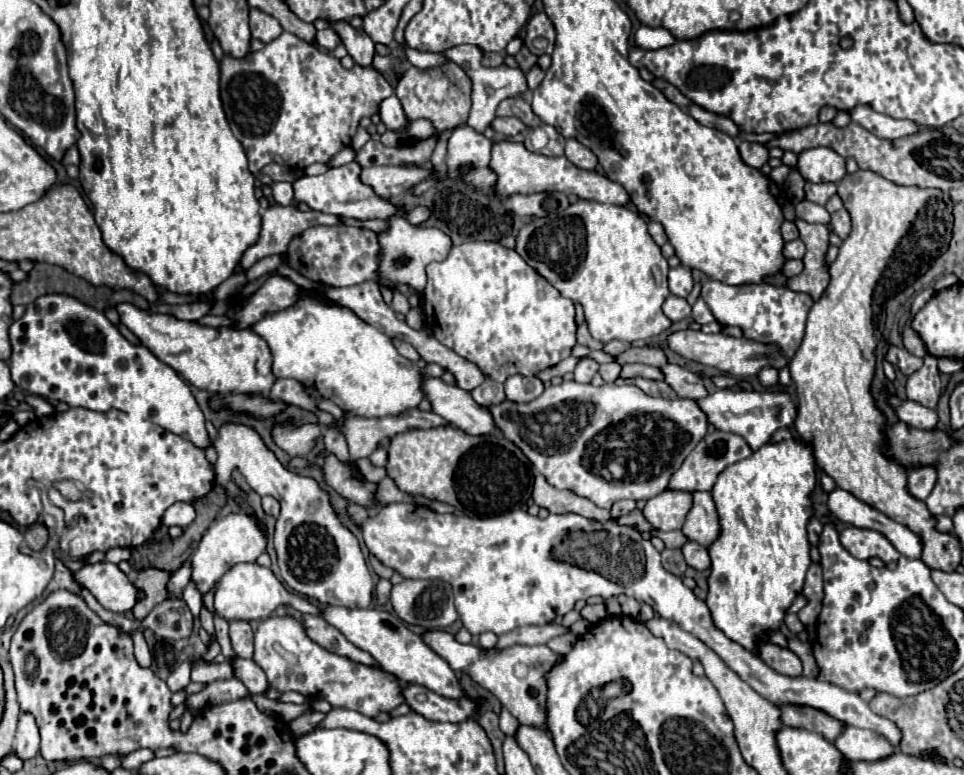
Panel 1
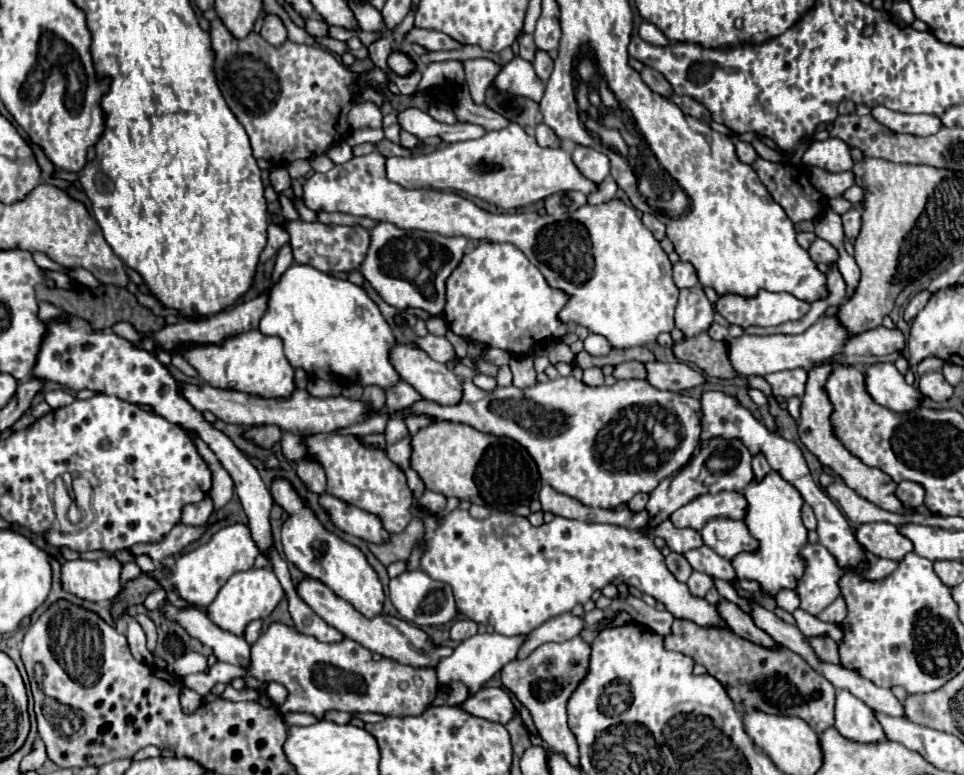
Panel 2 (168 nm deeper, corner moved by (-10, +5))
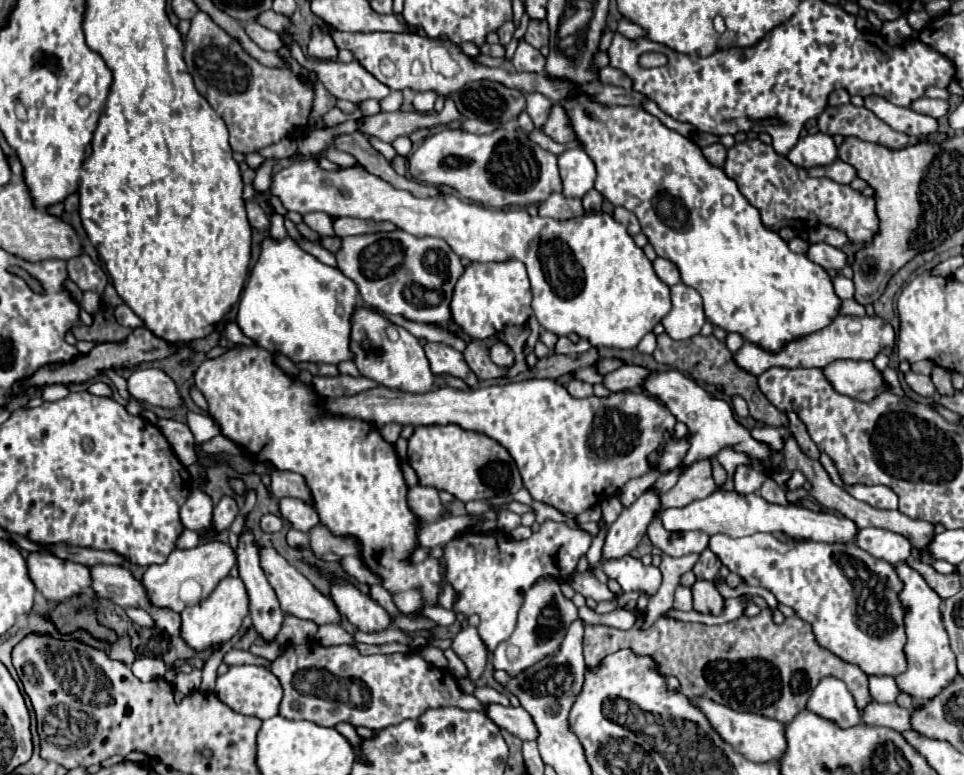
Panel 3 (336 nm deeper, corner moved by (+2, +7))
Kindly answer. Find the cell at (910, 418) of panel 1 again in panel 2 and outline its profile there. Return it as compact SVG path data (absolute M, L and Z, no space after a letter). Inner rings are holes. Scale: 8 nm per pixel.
M889 362L871 364L865 370L865 390L873 398L873 402L893 412L915 410L923 398L915 386L909 386L905 382L895 364Z

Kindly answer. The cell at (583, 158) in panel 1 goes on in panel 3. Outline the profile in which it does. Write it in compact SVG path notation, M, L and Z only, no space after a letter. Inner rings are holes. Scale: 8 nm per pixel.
M571 148L559 156L559 172L563 180L563 194L583 198L595 182L595 162L581 148Z

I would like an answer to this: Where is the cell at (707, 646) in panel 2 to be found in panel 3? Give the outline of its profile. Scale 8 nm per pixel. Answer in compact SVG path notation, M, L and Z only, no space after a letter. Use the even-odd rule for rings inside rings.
M755 598L755 604L761 608L759 616L741 616L735 622L717 626L659 618L651 628L641 630L641 614L637 624L625 632L609 626L585 624L585 662L587 666L597 666L607 654L617 652L619 648L631 648L637 654L653 656L661 666L661 674L677 676L685 696L703 696L733 710L761 714L783 724L789 724L807 708L811 692L827 676L845 680L857 708L865 708L871 696L867 690L867 674L861 668L839 660L839 656L827 652L827 648L819 648L819 642L811 632L811 624L805 620L785 618L785 622L777 626L771 620L765 600Z

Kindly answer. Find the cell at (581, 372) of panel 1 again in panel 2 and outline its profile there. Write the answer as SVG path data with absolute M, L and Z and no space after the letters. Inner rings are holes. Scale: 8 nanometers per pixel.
M587 368L583 372L583 382L587 386L601 386L603 384L603 372L601 372L601 368Z

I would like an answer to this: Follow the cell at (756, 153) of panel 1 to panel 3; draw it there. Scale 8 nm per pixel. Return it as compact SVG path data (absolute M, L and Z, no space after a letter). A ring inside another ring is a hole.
M719 142L703 148L703 154L705 154L705 158L707 158L711 164L715 164L715 166L723 166L725 160L727 160L727 148L725 148L723 144L719 144Z

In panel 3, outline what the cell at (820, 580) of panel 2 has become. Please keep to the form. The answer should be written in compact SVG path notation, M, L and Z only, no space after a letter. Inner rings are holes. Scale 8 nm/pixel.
M761 532L743 538L713 534L709 550L747 584L771 590L779 604L793 608L813 626L817 642L845 662L857 664L865 674L897 676L905 670L903 610L897 600L901 580L889 562L873 558L857 544L781 542Z

